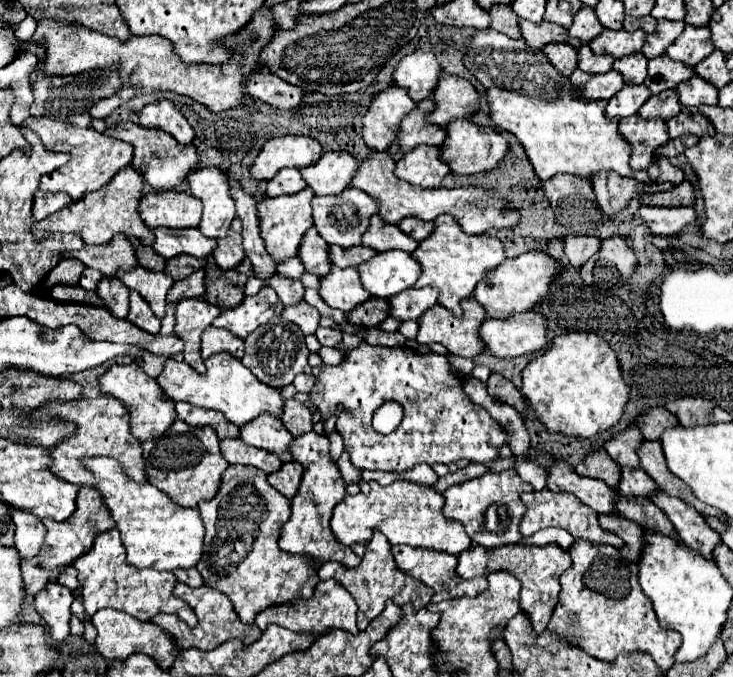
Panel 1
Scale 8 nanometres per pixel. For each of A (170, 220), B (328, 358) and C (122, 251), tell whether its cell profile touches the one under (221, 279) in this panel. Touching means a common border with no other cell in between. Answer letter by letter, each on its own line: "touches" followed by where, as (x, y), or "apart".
A: apart
B: apart
C: apart

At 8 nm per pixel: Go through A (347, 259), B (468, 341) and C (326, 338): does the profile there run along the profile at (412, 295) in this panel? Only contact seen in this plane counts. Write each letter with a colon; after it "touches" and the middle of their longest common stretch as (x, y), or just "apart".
A: apart
B: touches (426, 310)
C: apart

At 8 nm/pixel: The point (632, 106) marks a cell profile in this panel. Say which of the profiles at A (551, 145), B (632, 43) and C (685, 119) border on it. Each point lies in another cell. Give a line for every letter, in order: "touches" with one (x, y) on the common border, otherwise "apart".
A: touches (607, 115)
B: apart
C: apart

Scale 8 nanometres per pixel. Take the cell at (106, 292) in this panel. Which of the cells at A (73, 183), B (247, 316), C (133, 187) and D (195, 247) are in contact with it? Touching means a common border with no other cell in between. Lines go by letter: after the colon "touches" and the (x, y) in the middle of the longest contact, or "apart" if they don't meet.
A: apart
B: apart
C: apart
D: apart

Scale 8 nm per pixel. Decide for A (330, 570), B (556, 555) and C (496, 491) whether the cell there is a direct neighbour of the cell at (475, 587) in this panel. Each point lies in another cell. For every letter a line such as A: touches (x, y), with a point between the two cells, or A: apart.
A: touches (411, 575)
B: touches (462, 576)
C: apart

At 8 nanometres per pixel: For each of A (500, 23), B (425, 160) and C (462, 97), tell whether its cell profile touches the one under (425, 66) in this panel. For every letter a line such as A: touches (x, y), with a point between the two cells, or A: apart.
A: apart
B: apart
C: touches (437, 85)

